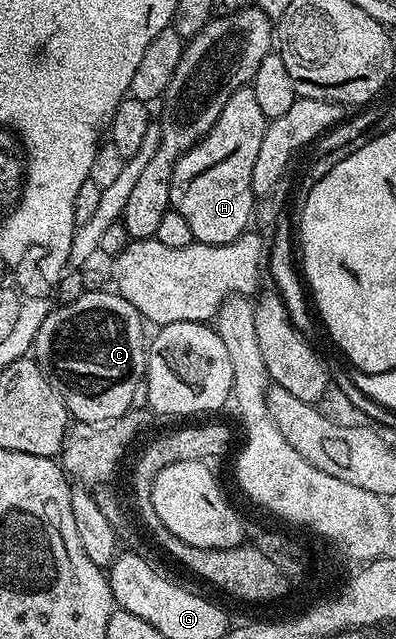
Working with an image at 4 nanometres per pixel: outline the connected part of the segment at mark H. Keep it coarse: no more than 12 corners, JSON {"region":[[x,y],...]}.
{"region":[[252,85],[175,164],[169,204],[196,241],[250,229],[267,120]]}

